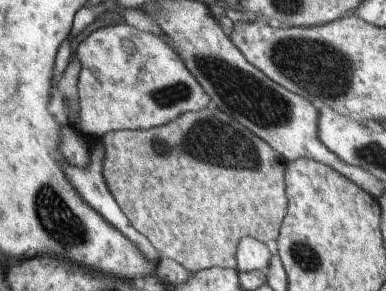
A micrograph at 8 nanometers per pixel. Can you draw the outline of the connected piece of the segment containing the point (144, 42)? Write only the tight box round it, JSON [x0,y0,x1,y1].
[75,23,209,138]

